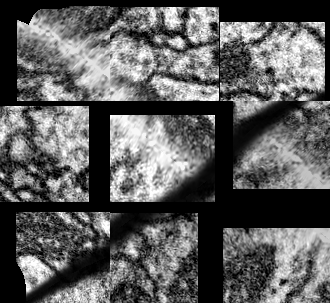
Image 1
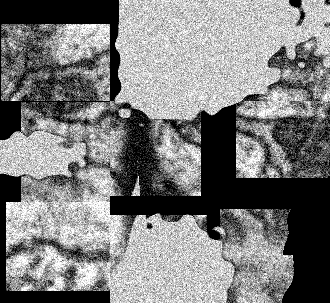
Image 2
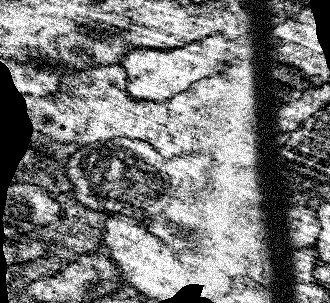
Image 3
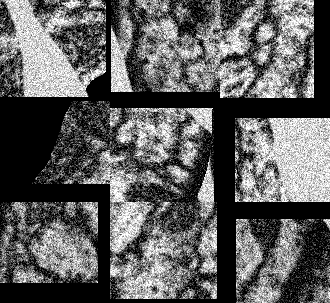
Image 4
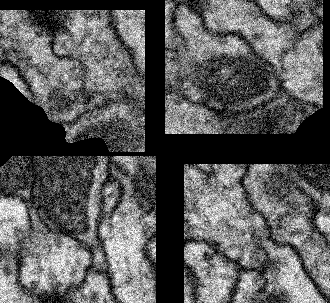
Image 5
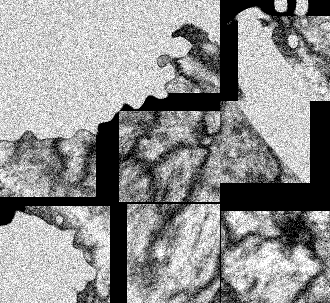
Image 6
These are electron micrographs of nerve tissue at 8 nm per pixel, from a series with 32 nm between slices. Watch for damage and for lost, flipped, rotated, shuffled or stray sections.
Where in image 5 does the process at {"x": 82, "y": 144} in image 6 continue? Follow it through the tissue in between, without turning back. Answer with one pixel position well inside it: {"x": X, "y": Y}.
{"x": 290, "y": 302}

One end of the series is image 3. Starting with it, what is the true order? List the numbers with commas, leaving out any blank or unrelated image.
3, 2, 6, 5, 4, 1

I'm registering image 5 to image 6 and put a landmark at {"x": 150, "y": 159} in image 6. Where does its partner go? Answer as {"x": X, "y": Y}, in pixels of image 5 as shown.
{"x": 244, "y": 272}

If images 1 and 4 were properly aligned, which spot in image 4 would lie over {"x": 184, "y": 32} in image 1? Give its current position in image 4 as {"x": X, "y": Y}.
{"x": 249, "y": 61}

